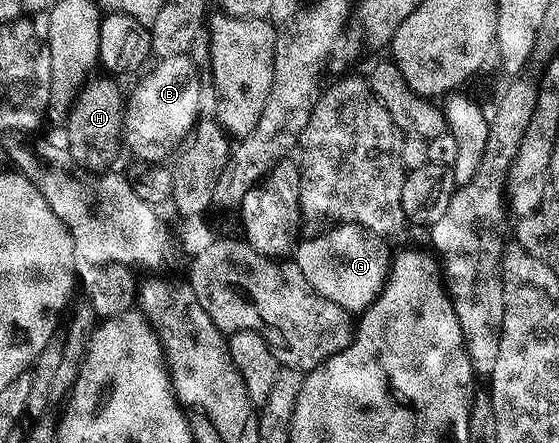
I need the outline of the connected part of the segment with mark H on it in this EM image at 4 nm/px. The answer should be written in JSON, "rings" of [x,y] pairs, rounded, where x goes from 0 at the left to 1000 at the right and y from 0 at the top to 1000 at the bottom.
{"rings":[[[186,176],[193,181],[166,178],[145,205],[141,221],[131,235],[131,244],[123,248],[118,293],[122,293],[122,343],[129,350],[127,368],[152,370],[157,379],[182,379],[175,384],[193,384],[202,377],[200,370],[208,361],[208,350],[213,348],[215,334],[218,343],[218,309],[222,293],[222,239],[225,233],[224,219],[215,217],[215,199],[206,178]]]}

